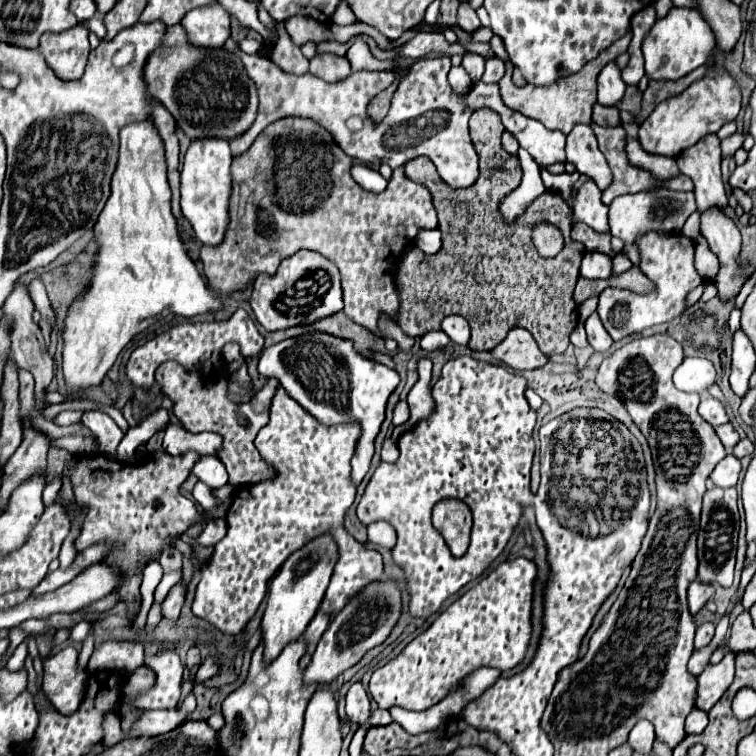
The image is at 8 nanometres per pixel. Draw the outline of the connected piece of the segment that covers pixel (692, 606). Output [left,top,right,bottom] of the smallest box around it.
[689,580,715,614]

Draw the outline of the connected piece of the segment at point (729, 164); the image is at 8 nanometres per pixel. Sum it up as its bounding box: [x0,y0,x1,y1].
[721,156,737,196]

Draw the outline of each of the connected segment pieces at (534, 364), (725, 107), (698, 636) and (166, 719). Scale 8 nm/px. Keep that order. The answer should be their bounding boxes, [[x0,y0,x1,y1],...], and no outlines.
[[491,326,547,370],[639,68,741,158],[695,622,715,648],[143,692,195,736]]

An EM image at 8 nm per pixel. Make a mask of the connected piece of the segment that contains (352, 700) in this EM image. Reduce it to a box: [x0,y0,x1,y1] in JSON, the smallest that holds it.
[345,682,371,726]

